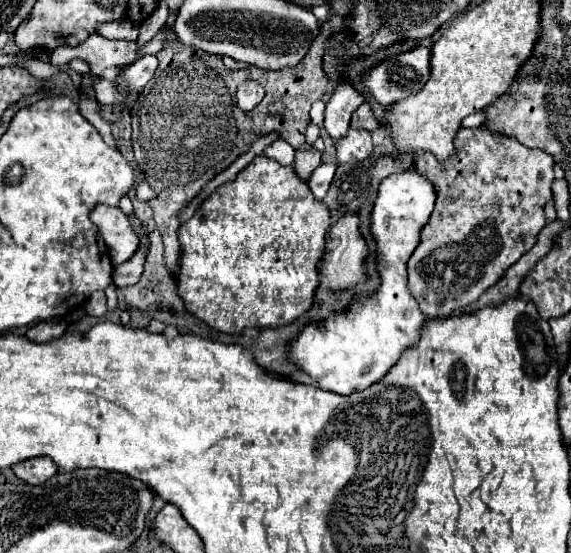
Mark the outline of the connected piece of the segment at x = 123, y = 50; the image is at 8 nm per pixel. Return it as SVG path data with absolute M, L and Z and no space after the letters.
M92 34L86 42L74 48L70 46L56 48L50 56L52 56L52 64L68 64L72 58L82 58L90 64L94 76L114 82L120 76L122 66L136 62L140 56L158 54L158 50L162 50L162 42L164 42L162 34L156 34L144 46L138 46L136 42L108 40L104 36Z

